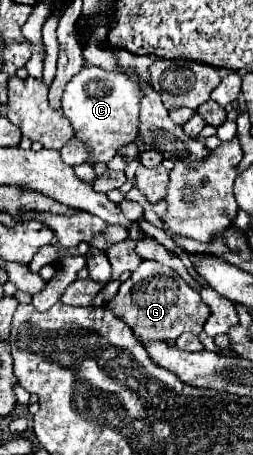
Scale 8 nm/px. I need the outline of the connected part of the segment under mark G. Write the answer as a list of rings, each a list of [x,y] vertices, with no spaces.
[[[143,261],[127,281],[121,283],[119,293],[107,303],[107,309],[123,319],[141,343],[149,341],[173,341],[181,333],[201,333],[207,317],[211,315],[209,305],[205,305],[195,289],[191,289],[177,271],[157,263]]]

